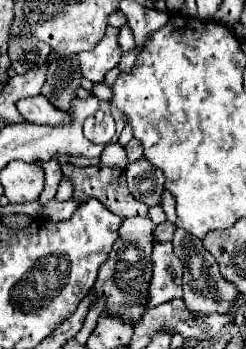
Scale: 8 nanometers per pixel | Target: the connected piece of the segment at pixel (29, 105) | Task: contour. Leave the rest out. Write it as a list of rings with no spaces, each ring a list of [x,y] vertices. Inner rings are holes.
[[[38,94],[38,96],[32,96],[32,98],[24,98],[16,106],[18,106],[20,114],[32,124],[60,126],[60,124],[72,122],[72,114],[56,108],[44,94]]]

